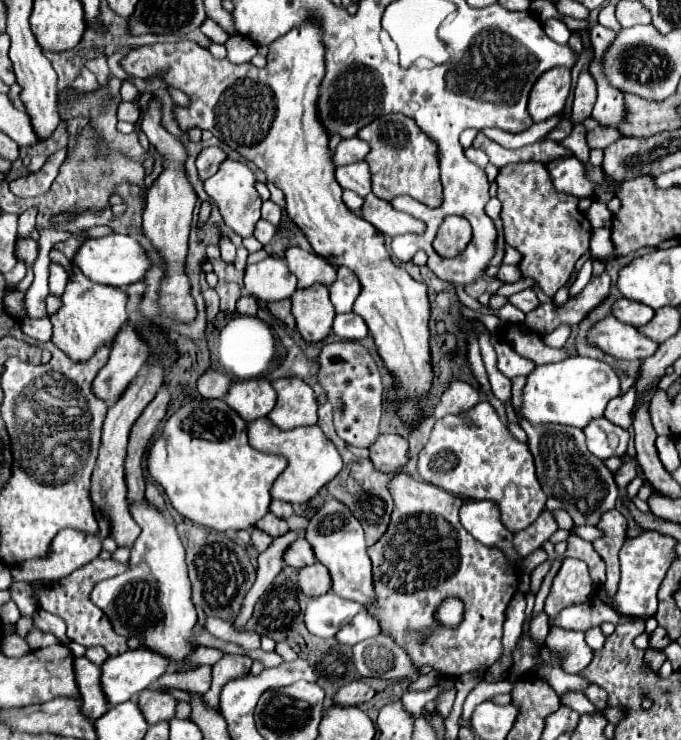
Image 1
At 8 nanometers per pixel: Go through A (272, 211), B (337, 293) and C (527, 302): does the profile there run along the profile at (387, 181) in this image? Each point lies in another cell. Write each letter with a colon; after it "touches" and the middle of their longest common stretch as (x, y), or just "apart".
A: apart
B: apart
C: apart

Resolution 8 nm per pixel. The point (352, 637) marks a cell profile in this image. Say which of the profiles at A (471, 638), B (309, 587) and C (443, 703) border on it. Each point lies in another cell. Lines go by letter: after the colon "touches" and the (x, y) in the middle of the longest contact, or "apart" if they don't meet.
A: touches (374, 618)
B: apart
C: apart

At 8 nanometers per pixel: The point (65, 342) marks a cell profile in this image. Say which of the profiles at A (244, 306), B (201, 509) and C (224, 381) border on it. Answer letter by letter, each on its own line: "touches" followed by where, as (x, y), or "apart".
A: apart
B: apart
C: apart

